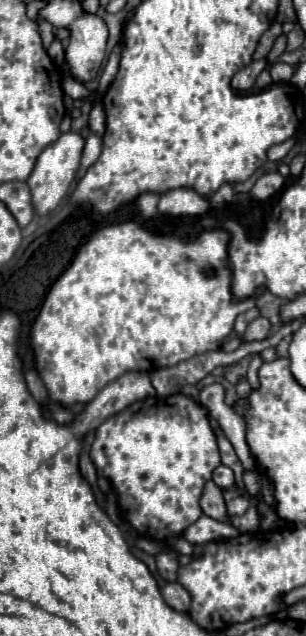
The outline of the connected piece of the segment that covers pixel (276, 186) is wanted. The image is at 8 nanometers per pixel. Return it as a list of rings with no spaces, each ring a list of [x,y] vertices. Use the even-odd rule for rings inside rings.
[[[274,171],[274,173],[262,175],[262,177],[256,181],[256,185],[250,189],[250,195],[252,195],[254,199],[258,199],[258,201],[266,201],[266,199],[270,199],[272,195],[280,193],[282,187],[284,187],[284,177],[282,177],[278,171]]]

